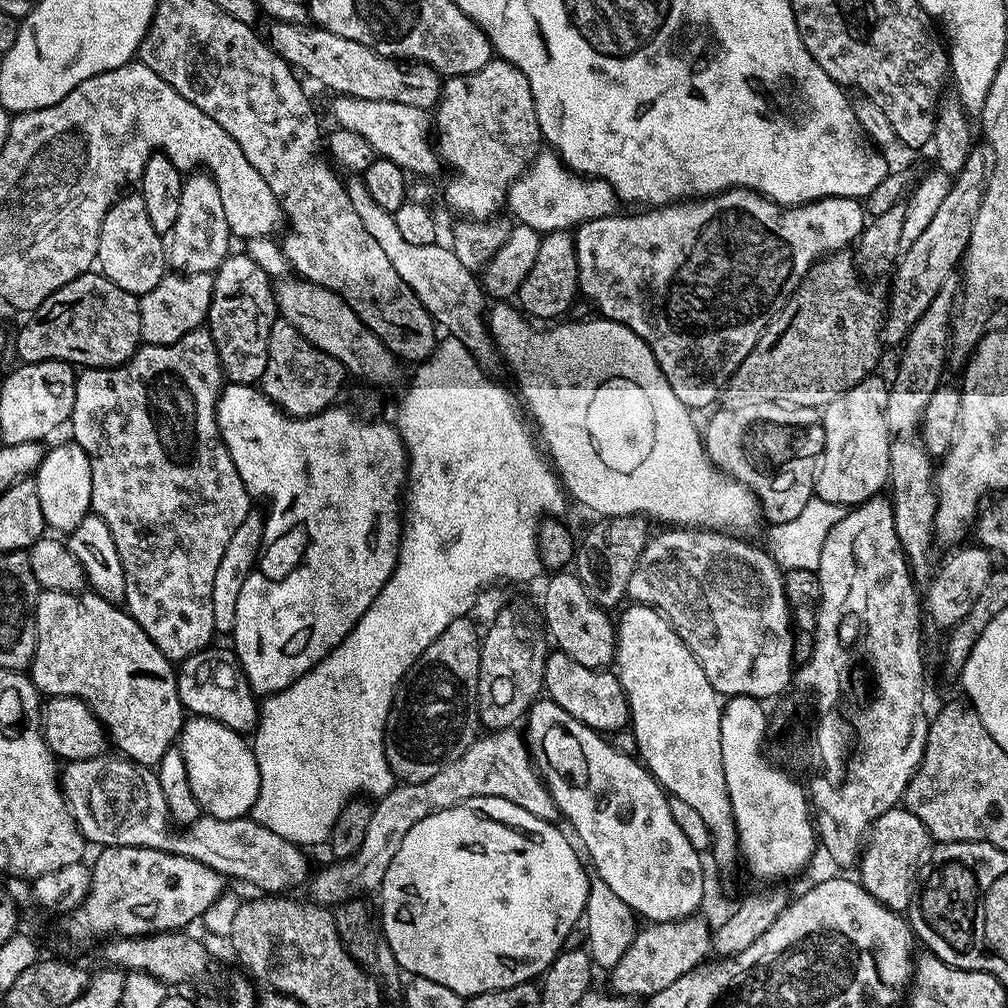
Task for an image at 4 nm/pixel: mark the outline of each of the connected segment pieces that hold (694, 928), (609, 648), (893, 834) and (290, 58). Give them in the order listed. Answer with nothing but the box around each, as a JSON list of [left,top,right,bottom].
[[607,918,712,998],[542,570,617,669],[858,806,929,913],[268,21,443,111]]

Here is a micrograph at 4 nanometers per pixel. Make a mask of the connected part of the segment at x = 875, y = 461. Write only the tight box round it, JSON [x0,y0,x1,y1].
[816,374,892,510]

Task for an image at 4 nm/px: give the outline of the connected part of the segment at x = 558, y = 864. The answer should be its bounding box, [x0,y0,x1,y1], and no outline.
[378,796,590,998]

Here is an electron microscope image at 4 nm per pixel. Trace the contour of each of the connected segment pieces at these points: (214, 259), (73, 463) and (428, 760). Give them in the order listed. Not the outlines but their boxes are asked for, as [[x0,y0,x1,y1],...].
[[166,198,234,274],[34,442,92,534],[384,616,482,784]]

